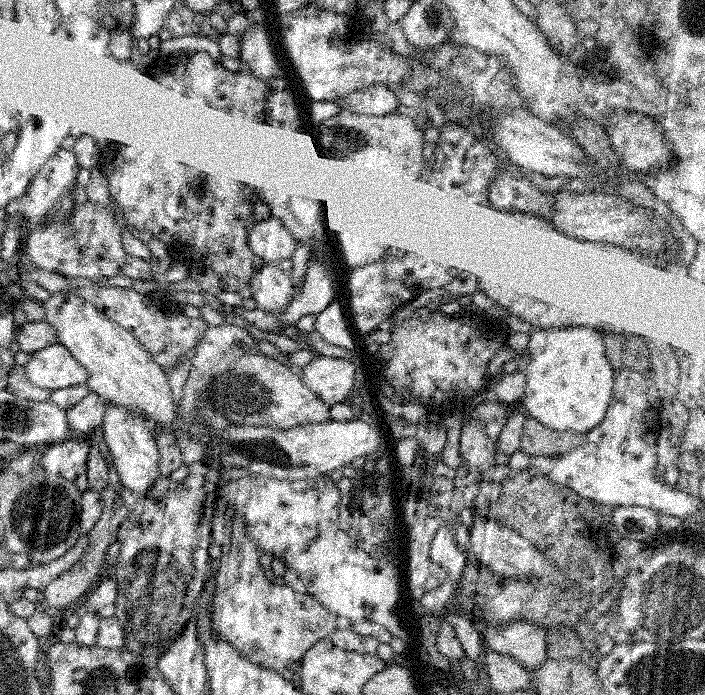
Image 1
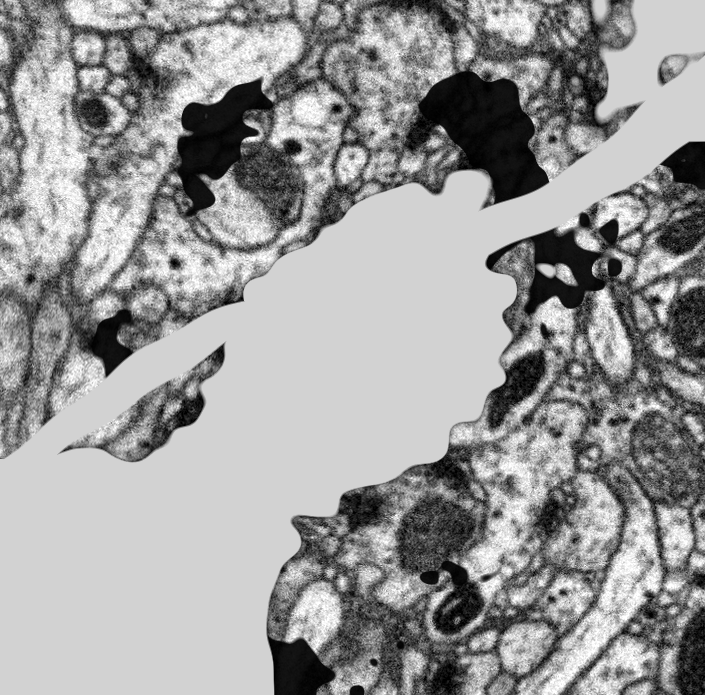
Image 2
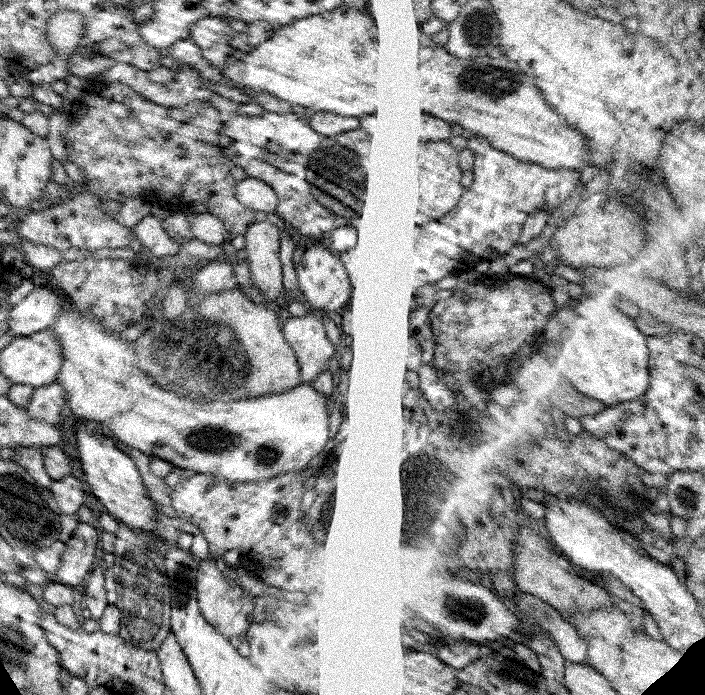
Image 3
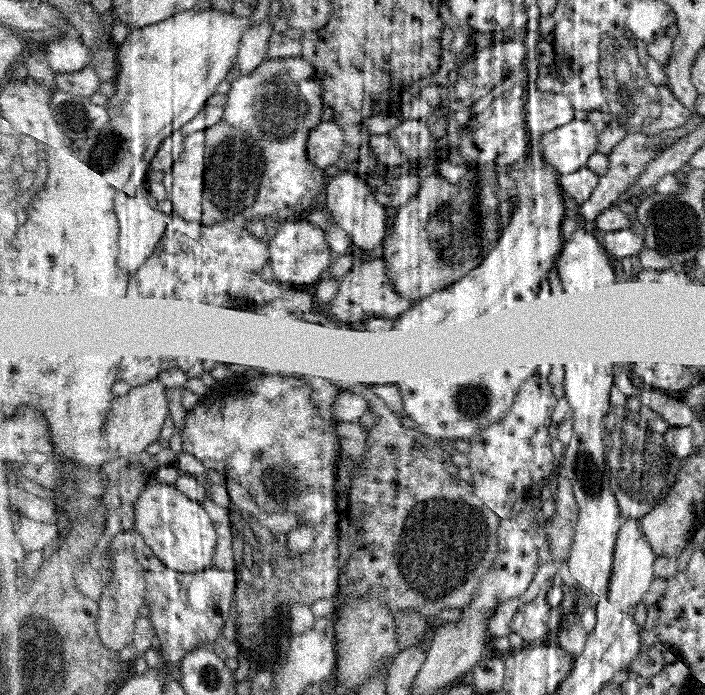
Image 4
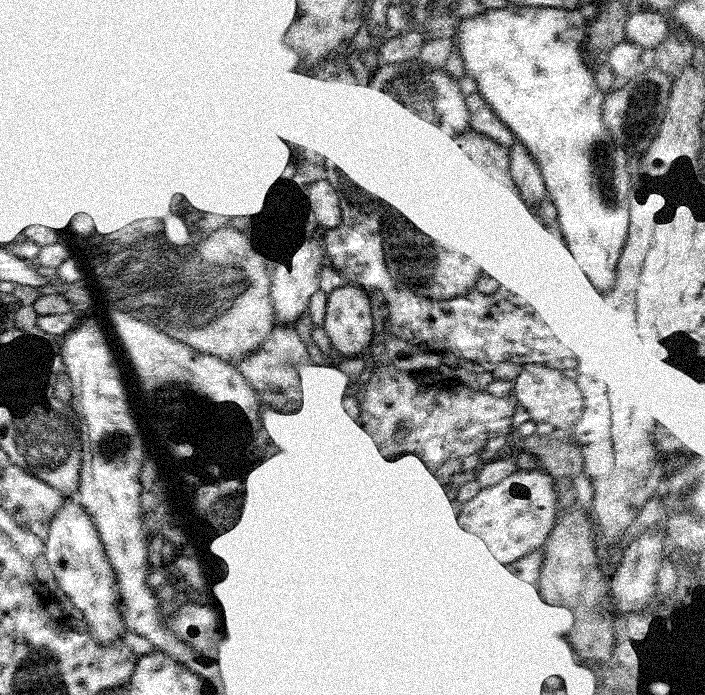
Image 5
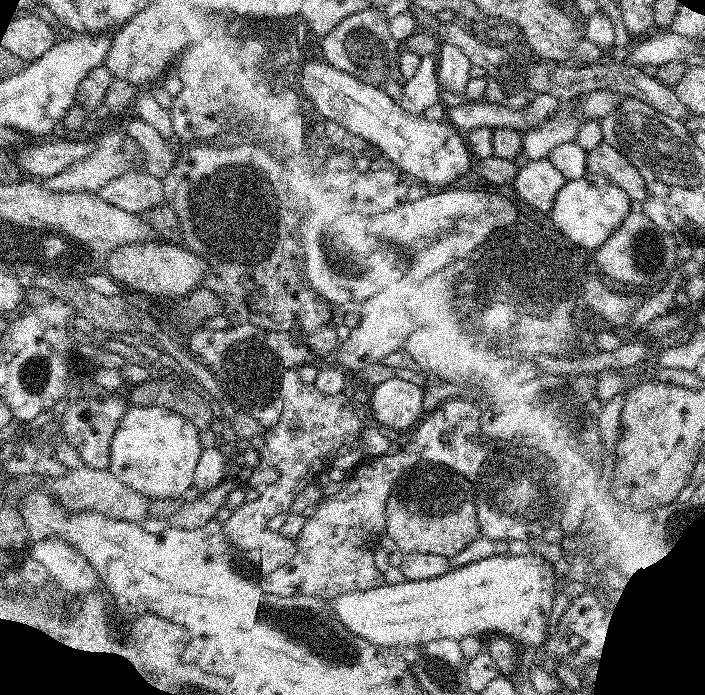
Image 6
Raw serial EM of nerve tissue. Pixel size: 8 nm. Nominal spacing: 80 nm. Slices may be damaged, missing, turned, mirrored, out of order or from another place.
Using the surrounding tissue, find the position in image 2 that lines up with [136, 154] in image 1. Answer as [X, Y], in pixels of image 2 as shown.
[416, 27]

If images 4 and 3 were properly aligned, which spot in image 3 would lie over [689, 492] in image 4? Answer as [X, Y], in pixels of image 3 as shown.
[121, 665]

